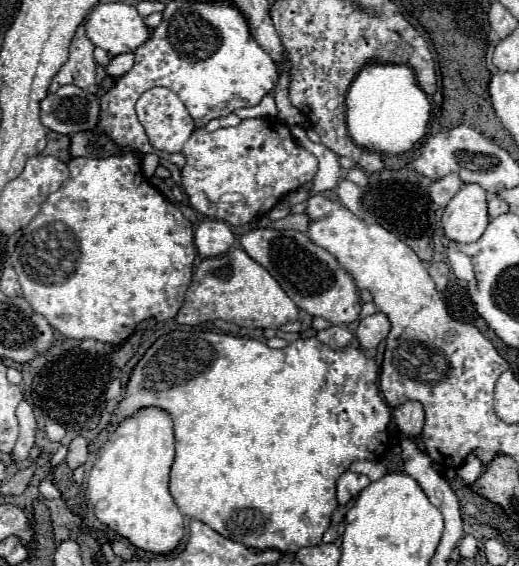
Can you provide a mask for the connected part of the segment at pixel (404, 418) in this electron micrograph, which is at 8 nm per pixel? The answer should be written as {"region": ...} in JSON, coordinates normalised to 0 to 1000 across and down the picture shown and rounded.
{"region":[[[784,708],[776,716],[765,716],[757,723],[757,733],[761,733],[761,744],[765,744],[765,754],[776,769],[788,769],[788,772],[807,772],[811,758],[815,758],[815,747],[819,747],[819,726],[811,719],[811,712],[803,708]]]}

